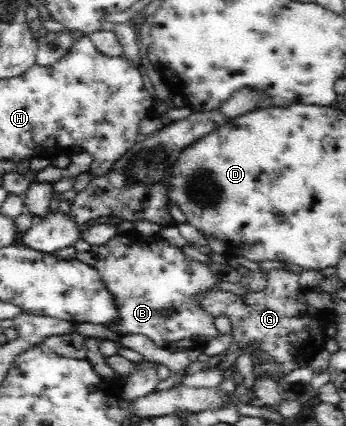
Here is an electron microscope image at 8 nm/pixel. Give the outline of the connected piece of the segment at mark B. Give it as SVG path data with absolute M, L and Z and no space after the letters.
M136 231L127 234L118 233L99 247L96 255L95 269L102 277L106 290L112 295L112 302L116 306L116 319L113 328L104 324L104 329L111 330L116 337L124 338L128 335L139 334L148 337L157 347L177 353L185 350L202 350L206 343L217 335L215 319L204 314L194 296L208 289L218 289L217 277L214 277L206 264L184 256L180 247L172 246L158 234L143 236Z

